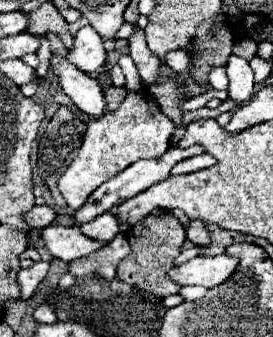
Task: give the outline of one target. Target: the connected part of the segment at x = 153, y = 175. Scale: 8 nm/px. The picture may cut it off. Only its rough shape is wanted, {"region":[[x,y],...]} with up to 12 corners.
{"region":[[170,146],[162,158],[138,160],[74,212],[74,224],[112,210],[122,200],[166,180],[180,160],[204,146]]}

